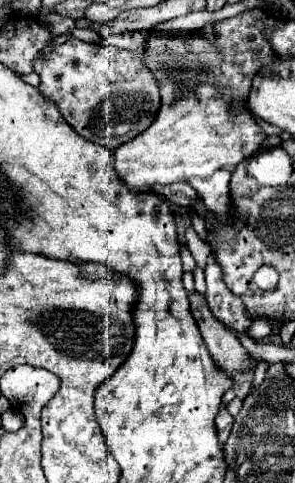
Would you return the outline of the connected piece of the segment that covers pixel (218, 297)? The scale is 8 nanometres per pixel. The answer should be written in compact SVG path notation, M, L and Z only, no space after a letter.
M215 253L207 257L205 281L207 281L205 301L211 313L227 327L233 327L237 331L247 331L249 323L253 321L245 319L245 307L241 307L241 299L235 299L235 295L223 283L223 271L221 271L221 265L217 263Z

